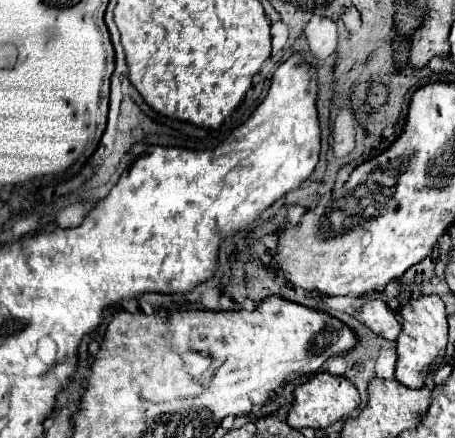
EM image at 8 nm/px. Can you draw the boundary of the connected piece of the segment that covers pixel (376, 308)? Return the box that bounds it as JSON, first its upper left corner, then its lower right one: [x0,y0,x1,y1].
[358,300,402,340]

